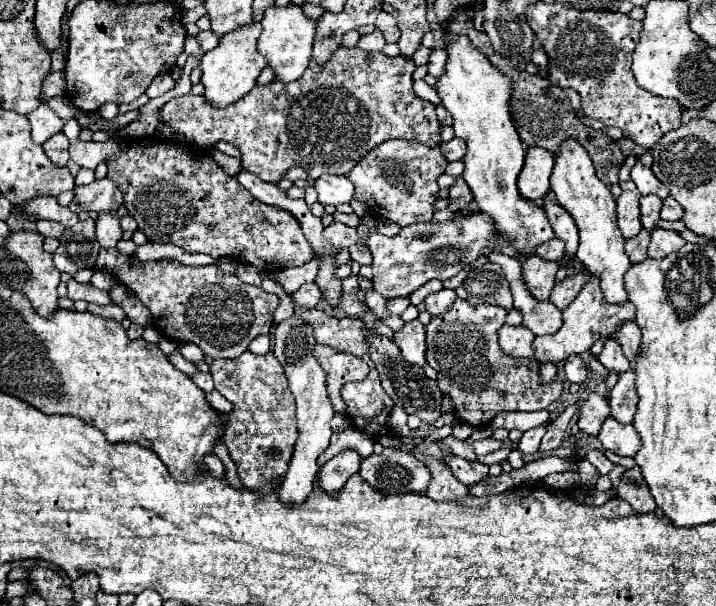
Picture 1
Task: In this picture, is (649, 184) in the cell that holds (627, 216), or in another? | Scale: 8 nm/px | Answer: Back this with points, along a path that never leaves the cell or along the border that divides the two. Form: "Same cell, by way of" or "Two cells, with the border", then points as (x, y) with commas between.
Two cells, with the border (639, 160), (632, 168), (631, 177), (641, 195)

